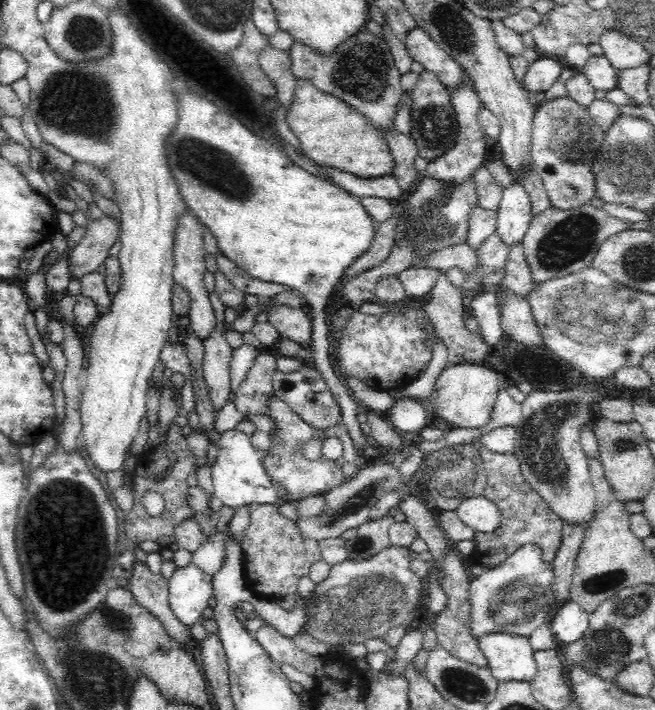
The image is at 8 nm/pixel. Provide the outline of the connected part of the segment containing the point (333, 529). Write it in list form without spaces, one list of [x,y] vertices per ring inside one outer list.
[[[387,462],[360,464],[356,478],[350,478],[341,486],[327,490],[322,495],[325,507],[318,516],[299,517],[295,521],[297,531],[304,538],[320,541],[327,538],[338,538],[348,528],[357,528],[360,524],[368,522],[370,508],[386,493],[398,491],[403,486],[401,474],[397,469]]]

